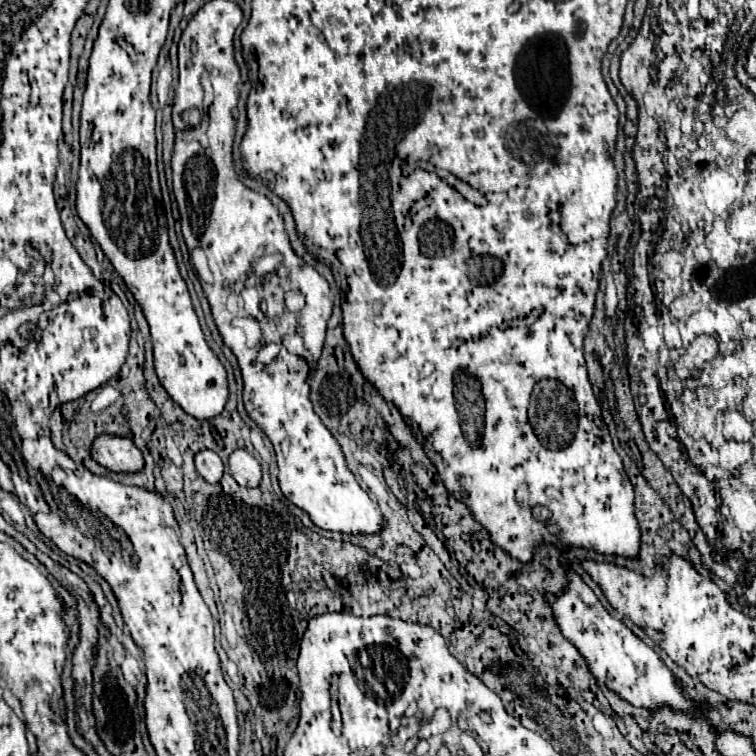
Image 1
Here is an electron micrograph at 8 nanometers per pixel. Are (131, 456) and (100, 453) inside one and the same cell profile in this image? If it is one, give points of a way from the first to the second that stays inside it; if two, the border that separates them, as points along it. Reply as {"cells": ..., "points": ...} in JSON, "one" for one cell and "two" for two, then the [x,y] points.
{"cells":"one","points":[[108,458]]}

